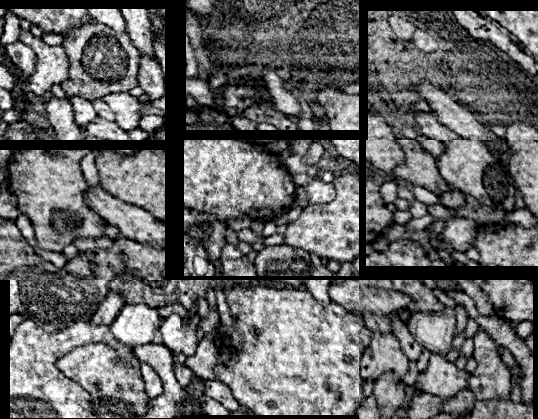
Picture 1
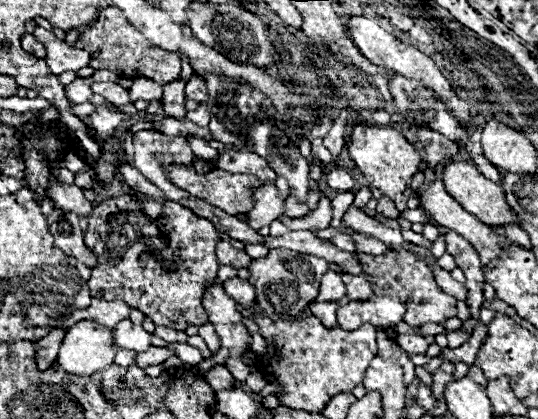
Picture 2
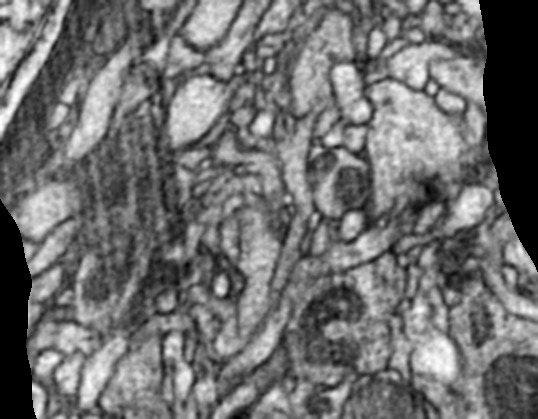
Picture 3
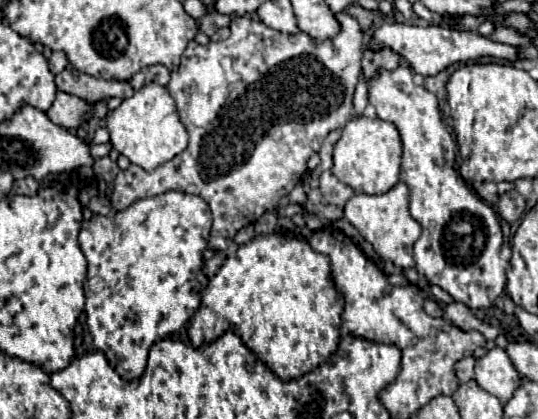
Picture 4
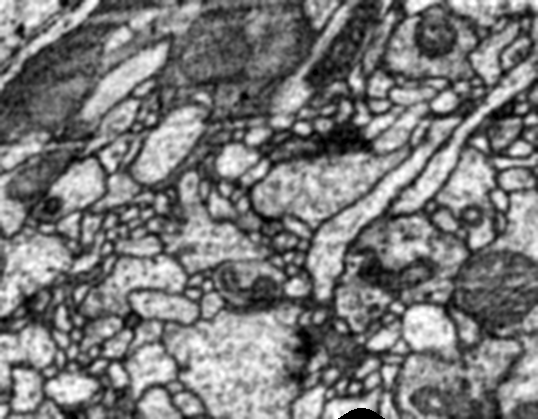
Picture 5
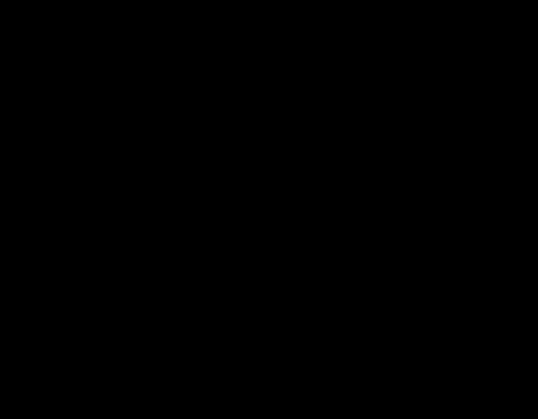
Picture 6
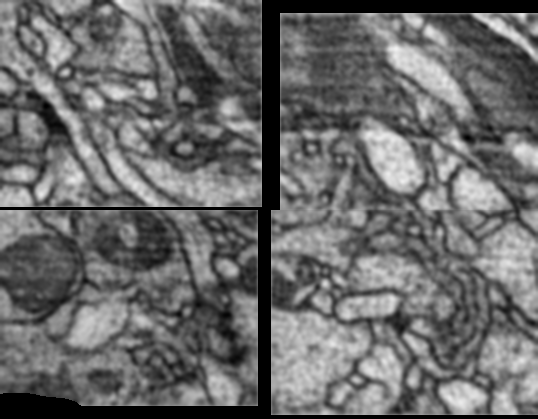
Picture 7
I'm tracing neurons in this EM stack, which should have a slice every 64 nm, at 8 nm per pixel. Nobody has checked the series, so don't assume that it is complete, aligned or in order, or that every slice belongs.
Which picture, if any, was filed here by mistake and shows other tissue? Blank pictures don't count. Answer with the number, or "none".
4

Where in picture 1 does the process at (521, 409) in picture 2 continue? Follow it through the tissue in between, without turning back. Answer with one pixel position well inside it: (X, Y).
(491, 381)

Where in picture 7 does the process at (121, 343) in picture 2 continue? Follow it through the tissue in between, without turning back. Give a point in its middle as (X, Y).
(145, 323)

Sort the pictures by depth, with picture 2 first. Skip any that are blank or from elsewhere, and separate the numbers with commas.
2, 3, 7, 5, 1

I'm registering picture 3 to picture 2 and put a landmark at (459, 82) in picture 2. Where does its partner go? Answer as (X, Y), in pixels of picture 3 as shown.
(110, 45)

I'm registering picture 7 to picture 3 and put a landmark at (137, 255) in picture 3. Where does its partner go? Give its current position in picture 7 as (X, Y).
(239, 69)

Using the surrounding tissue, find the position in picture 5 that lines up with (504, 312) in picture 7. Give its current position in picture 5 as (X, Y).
(31, 309)

